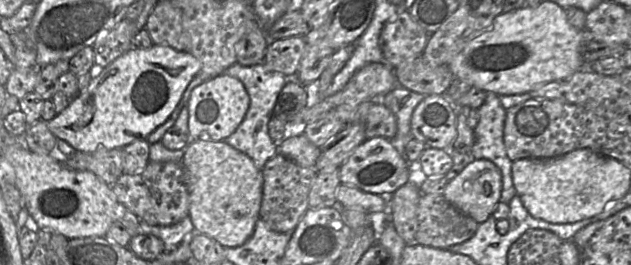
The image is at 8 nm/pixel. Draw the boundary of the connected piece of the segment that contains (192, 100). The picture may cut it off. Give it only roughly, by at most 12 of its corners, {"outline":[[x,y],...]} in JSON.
{"outline":[[225,73],[195,87],[187,102],[188,144],[224,141],[250,105]]}

